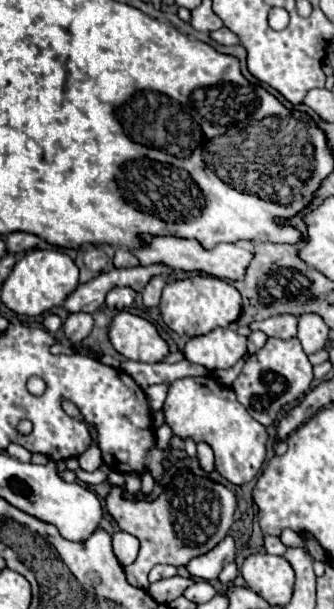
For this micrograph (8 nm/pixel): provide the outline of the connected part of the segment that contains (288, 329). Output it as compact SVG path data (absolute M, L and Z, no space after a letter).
M280 314L280 316L272 316L268 320L252 322L250 328L253 331L262 330L266 336L286 340L286 338L296 336L296 324L298 324L298 318L294 314Z

